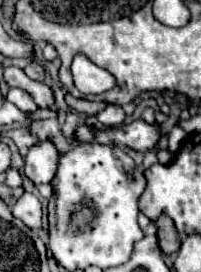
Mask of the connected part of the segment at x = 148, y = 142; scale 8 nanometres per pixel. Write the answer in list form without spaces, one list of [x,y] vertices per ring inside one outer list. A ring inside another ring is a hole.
[[[140,118],[124,128],[114,128],[114,130],[96,130],[90,126],[80,126],[76,130],[76,138],[80,142],[96,140],[100,144],[120,144],[122,148],[134,148],[146,152],[156,148],[160,140],[160,128],[158,124],[148,124]]]

